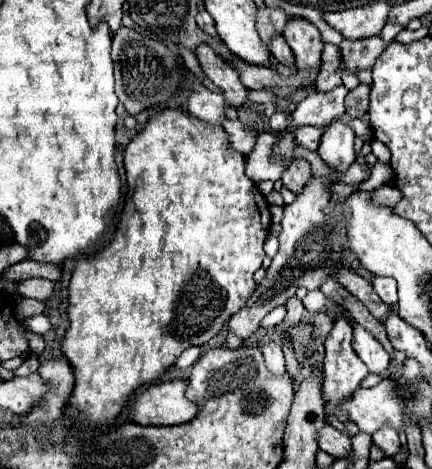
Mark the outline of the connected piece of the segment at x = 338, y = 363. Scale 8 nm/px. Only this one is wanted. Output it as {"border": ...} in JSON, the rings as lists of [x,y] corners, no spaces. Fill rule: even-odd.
{"border":[[[338,317],[334,321],[334,327],[330,331],[330,335],[326,337],[324,341],[324,347],[326,347],[326,353],[324,353],[324,381],[322,381],[322,397],[324,401],[328,401],[326,405],[326,413],[330,415],[336,415],[342,423],[348,421],[348,415],[342,413],[338,409],[338,403],[344,399],[344,397],[350,397],[354,393],[356,387],[360,387],[360,381],[368,375],[368,369],[366,365],[360,361],[360,357],[354,353],[352,349],[352,321],[348,317]]]}

